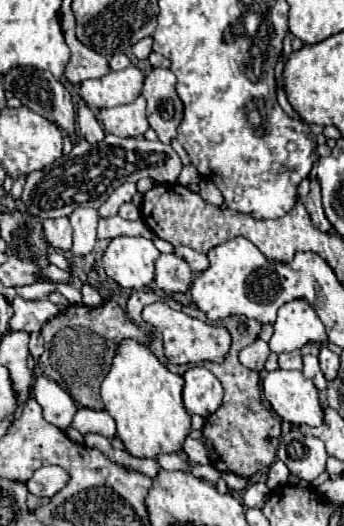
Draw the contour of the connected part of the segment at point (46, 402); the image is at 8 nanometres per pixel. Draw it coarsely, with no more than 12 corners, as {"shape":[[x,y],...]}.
{"shape":[[38,375],[36,403],[42,417],[66,429],[74,399],[52,379]]}

